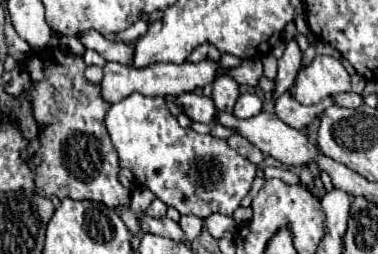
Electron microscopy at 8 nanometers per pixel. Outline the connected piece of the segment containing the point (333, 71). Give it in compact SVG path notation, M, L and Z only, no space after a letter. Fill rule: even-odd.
M317 55L307 69L301 69L295 81L295 99L303 105L319 103L323 97L351 91L351 77L337 61L329 55Z

